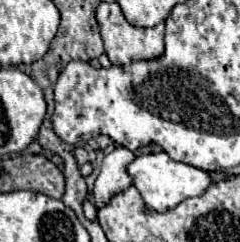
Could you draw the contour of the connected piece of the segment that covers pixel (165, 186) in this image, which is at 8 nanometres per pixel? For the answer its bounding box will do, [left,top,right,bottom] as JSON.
[129,152,213,212]

